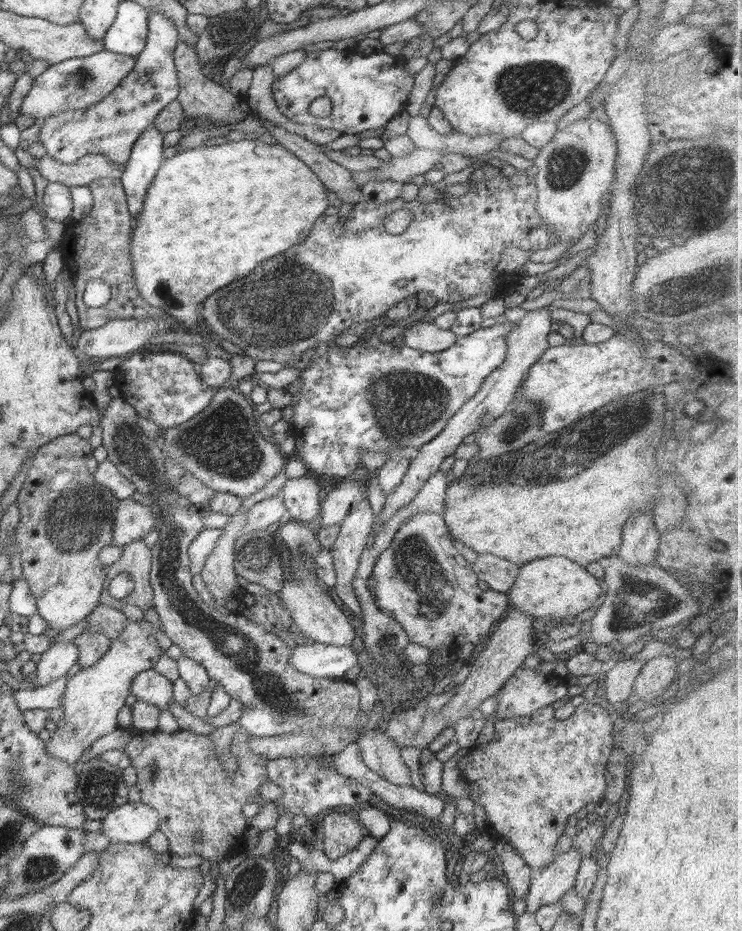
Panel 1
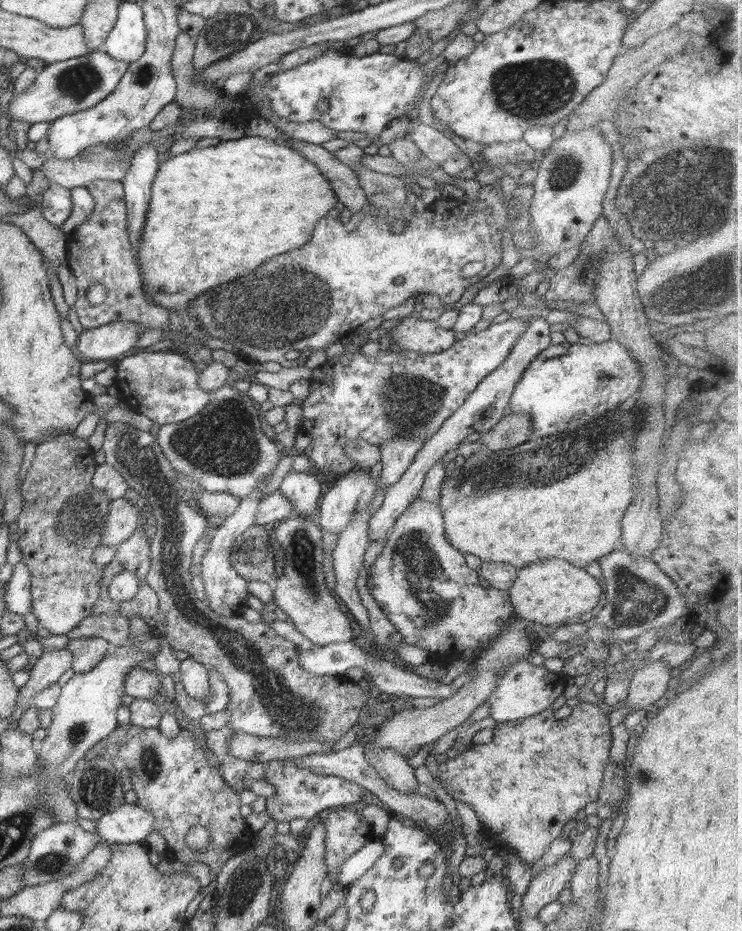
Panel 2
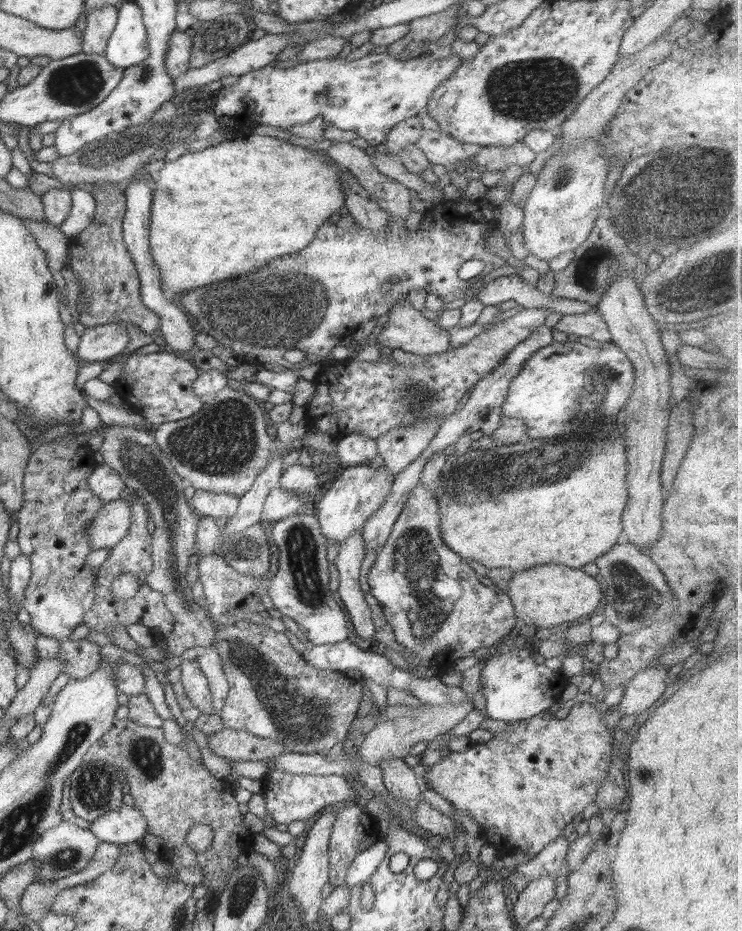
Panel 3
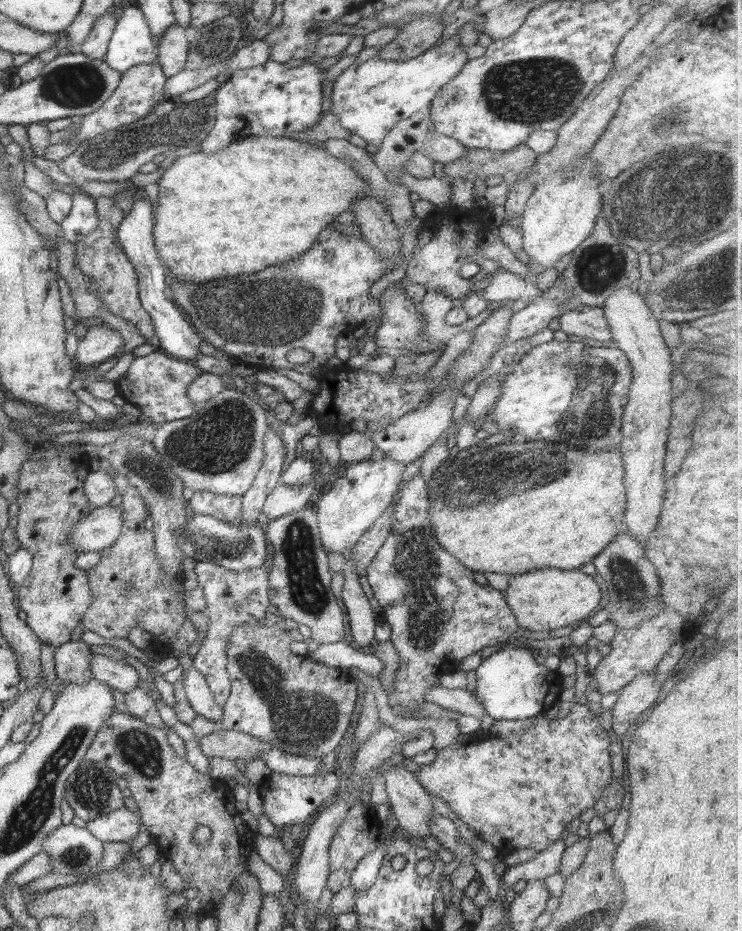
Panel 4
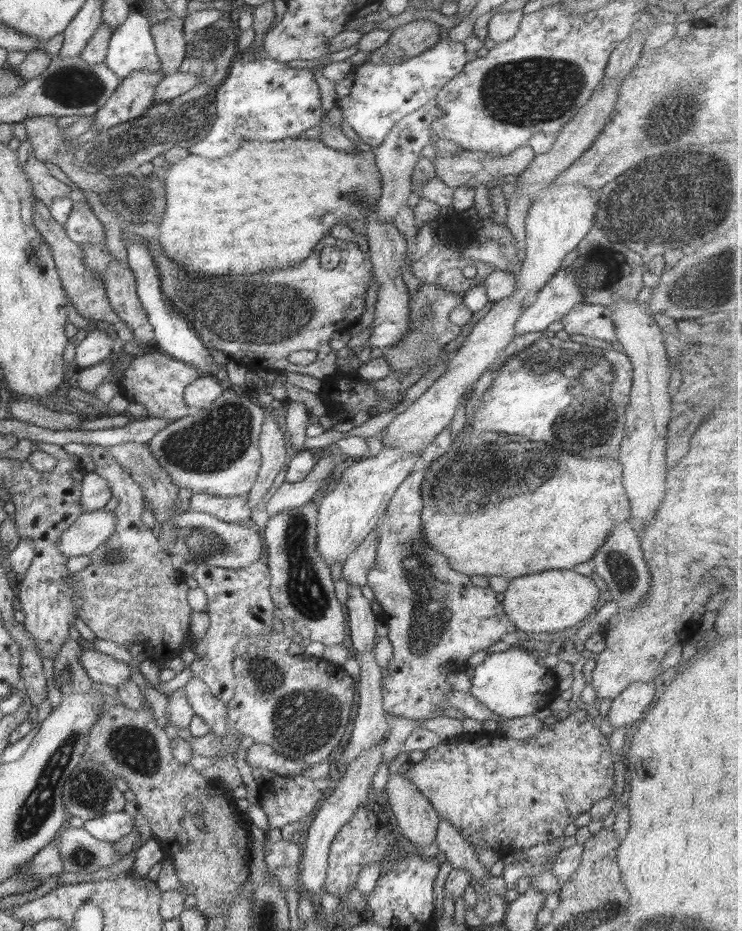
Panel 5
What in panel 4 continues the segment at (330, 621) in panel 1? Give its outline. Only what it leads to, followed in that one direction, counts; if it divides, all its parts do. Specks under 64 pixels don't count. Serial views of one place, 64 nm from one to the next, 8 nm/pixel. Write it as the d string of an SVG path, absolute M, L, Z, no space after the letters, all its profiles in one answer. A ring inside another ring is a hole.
M309 505L298 512L290 512L276 520L269 520L265 535L274 547L268 585L270 603L278 608L282 617L308 627L312 640L318 644L342 641L348 628L348 616L342 612L330 588L328 552L324 551L322 545L314 506Z

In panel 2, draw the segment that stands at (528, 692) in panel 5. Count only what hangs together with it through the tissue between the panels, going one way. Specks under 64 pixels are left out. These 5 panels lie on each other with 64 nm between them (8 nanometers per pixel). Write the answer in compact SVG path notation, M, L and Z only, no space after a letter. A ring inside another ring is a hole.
M518 660L506 668L498 676L498 684L494 688L488 702L490 704L490 717L494 721L510 722L534 716L543 710L551 708L556 698L564 694L568 676L551 672L543 665L537 666L527 660Z

